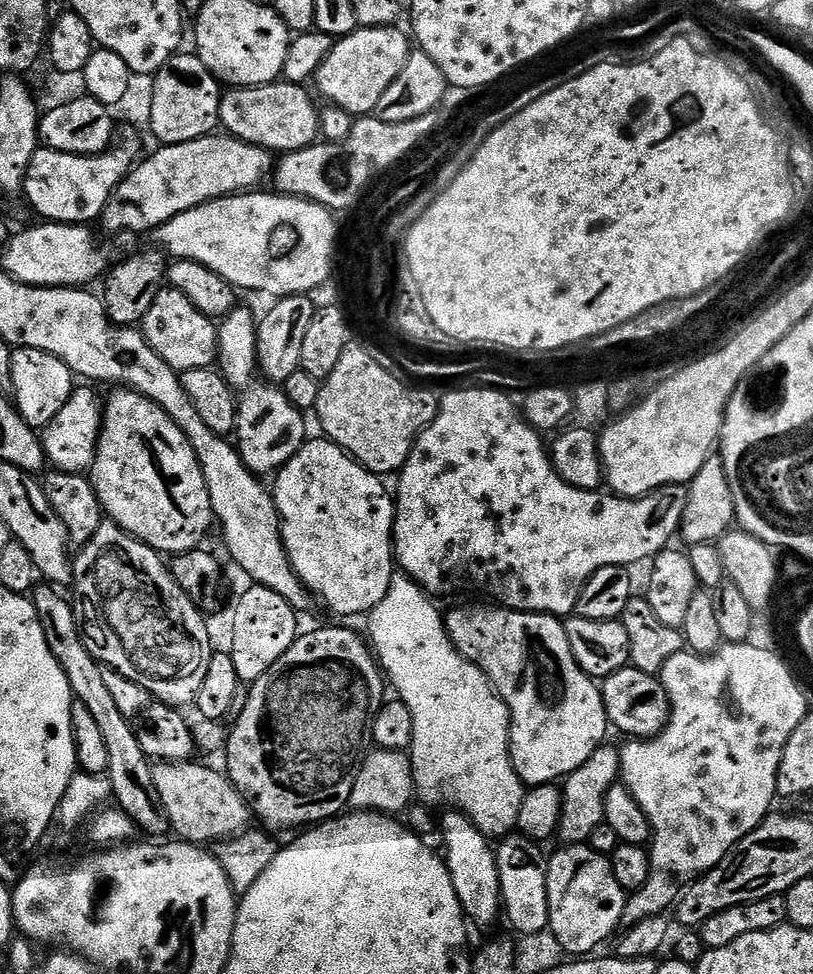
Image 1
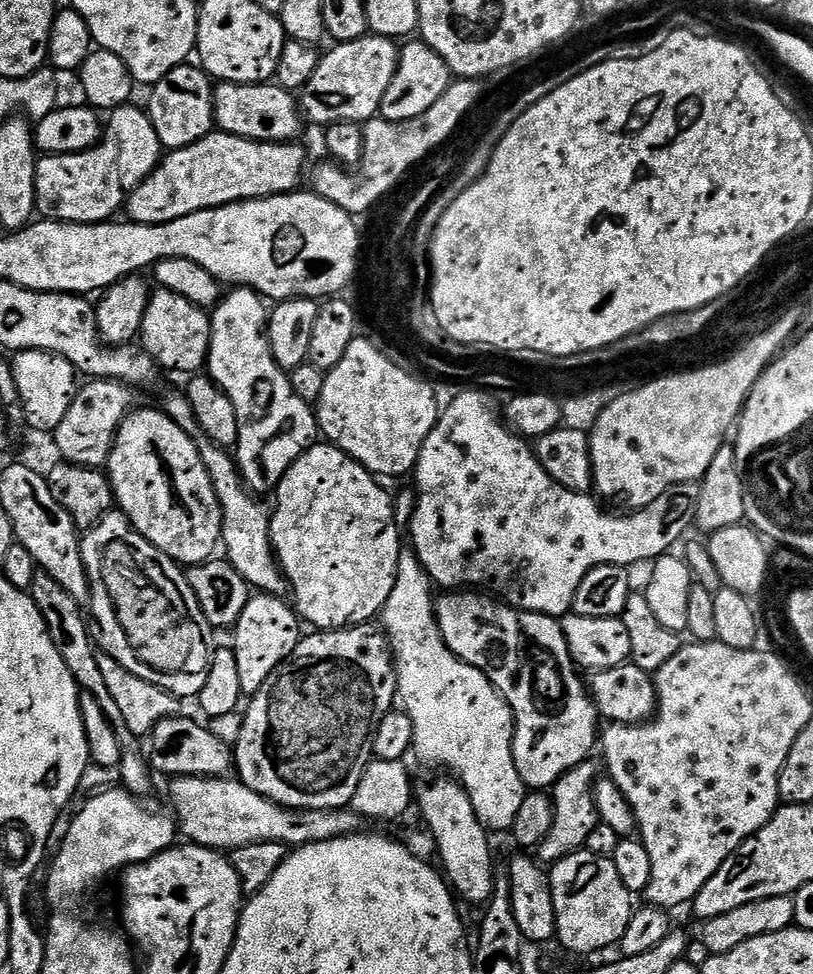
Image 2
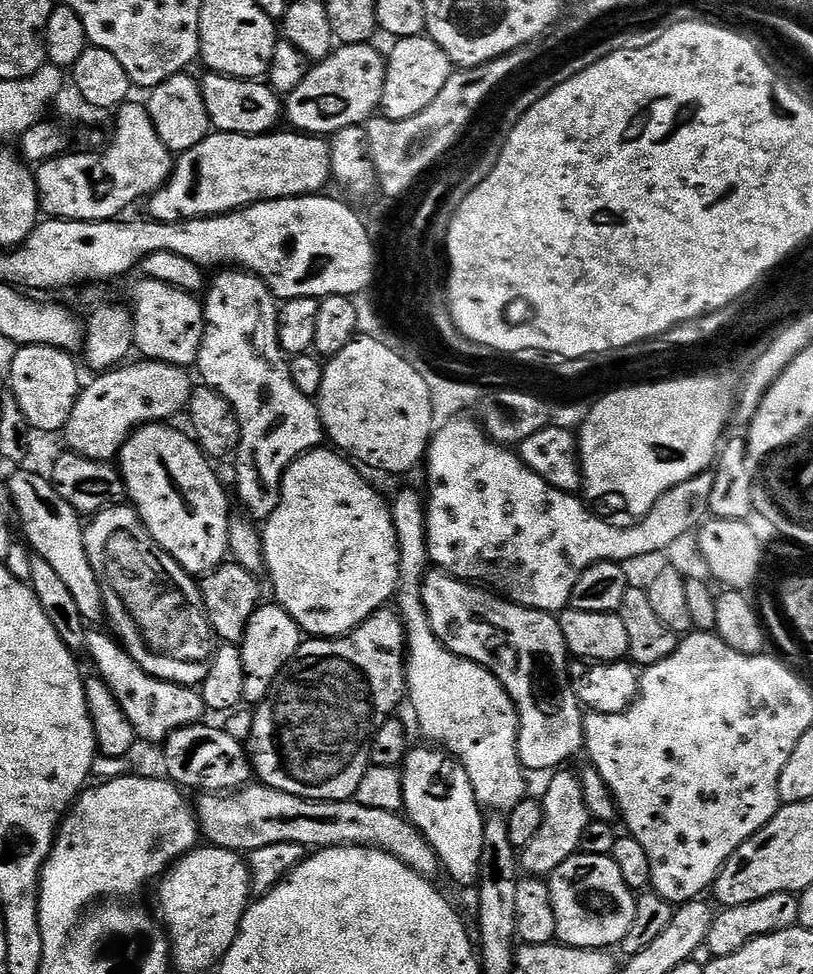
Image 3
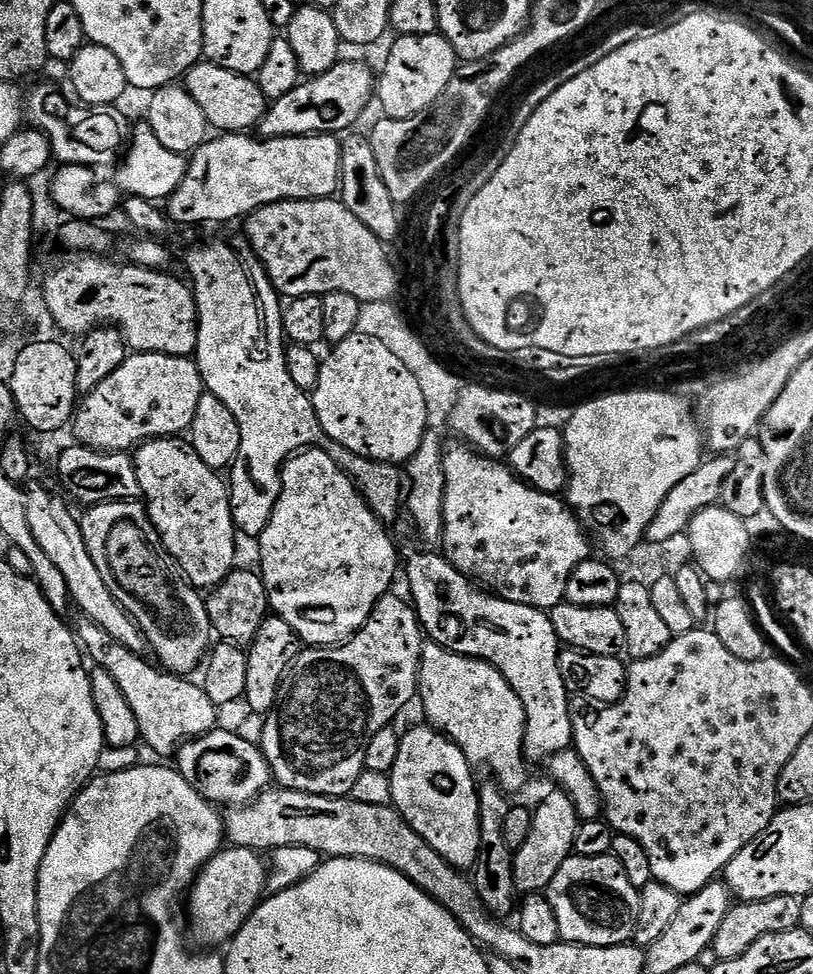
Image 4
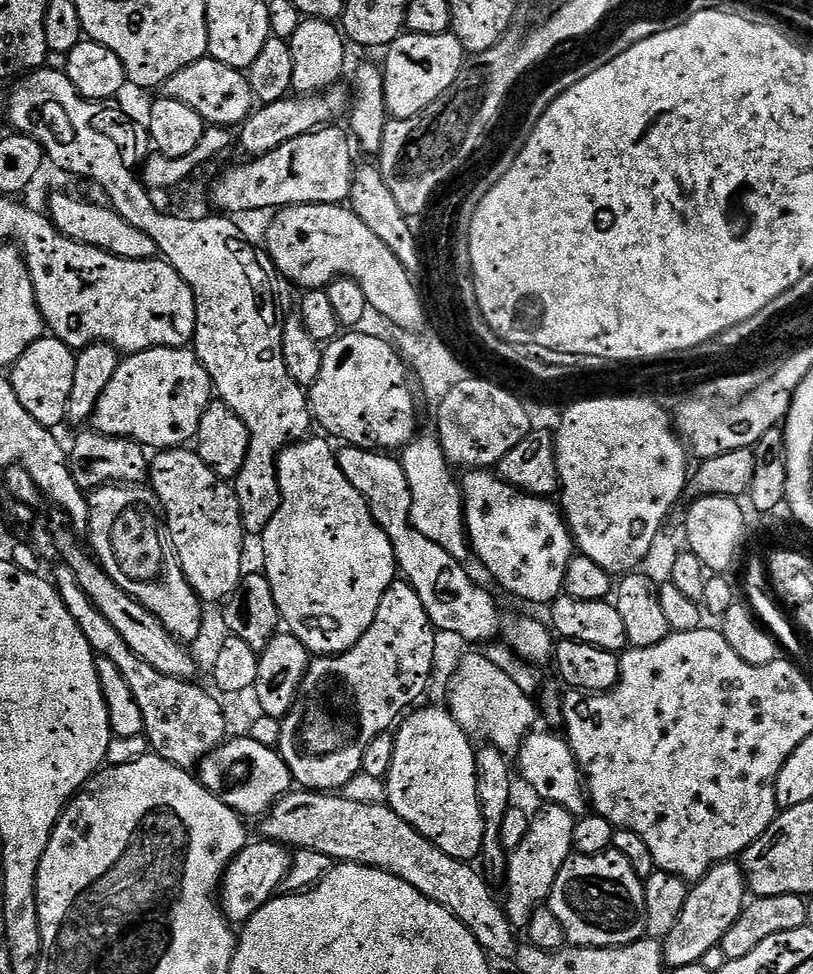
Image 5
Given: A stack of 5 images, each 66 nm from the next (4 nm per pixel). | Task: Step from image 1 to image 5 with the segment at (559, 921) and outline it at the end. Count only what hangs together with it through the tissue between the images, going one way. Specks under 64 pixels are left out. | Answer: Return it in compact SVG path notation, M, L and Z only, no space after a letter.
M615 850L593 856L573 855L562 866L546 901L554 918L562 922L567 943L582 948L618 948L632 944L645 935L644 931L644 881L634 874L634 866Z

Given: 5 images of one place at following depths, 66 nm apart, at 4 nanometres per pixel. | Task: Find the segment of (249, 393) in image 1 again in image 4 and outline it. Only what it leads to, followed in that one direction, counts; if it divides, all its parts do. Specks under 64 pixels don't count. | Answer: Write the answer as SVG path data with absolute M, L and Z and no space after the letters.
M208 240L205 244L200 244L197 248L192 248L188 252L188 276L192 295L196 298L196 351L194 359L200 377L204 380L204 387L207 391L214 393L222 402L226 402L226 407L234 418L238 418L238 430L242 434L242 442L239 443L239 452L236 455L235 462L229 469L228 485L229 496L231 498L231 516L236 524L237 531L244 537L252 536L258 538L264 532L270 518L273 516L274 506L277 505L278 498L281 496L281 471L285 461L299 451L305 451L323 441L324 431L316 417L316 411L312 405L312 397L304 392L290 378L288 373L288 353L286 351L286 337L284 335L284 313L282 311L282 297L279 292L273 288L266 270L256 259L256 253L248 247L247 243L240 242L235 244L232 240Z

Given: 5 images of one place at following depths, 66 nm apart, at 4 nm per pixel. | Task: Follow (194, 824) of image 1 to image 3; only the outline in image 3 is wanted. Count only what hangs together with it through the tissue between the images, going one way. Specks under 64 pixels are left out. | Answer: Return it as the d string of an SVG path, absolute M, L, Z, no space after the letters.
M259 782L249 783L247 786L235 792L206 792L197 795L197 800L194 800L194 811L198 821L198 827L202 833L203 839L209 845L225 848L231 852L239 852L247 854L258 850L258 846L274 846L278 842L294 842L295 844L304 844L310 850L319 850L321 848L337 848L343 844L363 844L370 848L381 848L383 852L388 852L394 858L398 858L406 866L410 866L417 872L419 876L426 876L429 878L435 877L435 872L441 871L440 859L436 857L436 851L430 846L430 842L426 842L423 834L412 825L411 820L405 818L400 812L391 812L390 810L374 810L374 806L362 806L355 798L350 800L307 800L306 798L298 798L294 794L286 794L282 790L274 790L268 788L265 784Z

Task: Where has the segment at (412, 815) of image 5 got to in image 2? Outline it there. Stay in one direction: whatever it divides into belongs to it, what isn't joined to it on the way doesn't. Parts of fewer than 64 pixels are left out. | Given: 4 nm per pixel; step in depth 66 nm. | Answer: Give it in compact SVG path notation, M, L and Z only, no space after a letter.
M432 774L429 780L415 785L414 800L420 804L424 824L430 835L436 839L440 851L440 864L453 893L468 904L487 905L492 899L497 873L492 872L492 848L488 845L490 833L474 814L474 806L459 780L448 774Z

